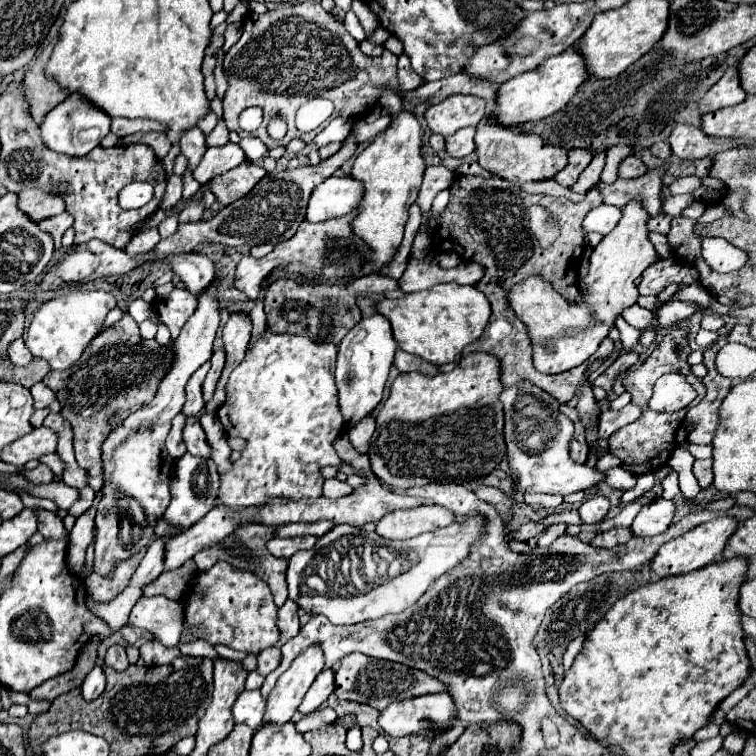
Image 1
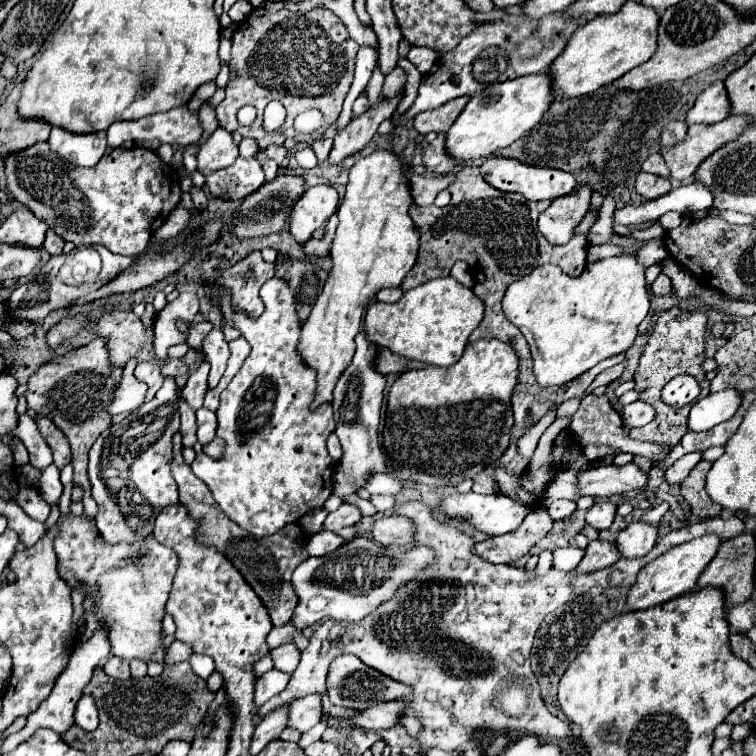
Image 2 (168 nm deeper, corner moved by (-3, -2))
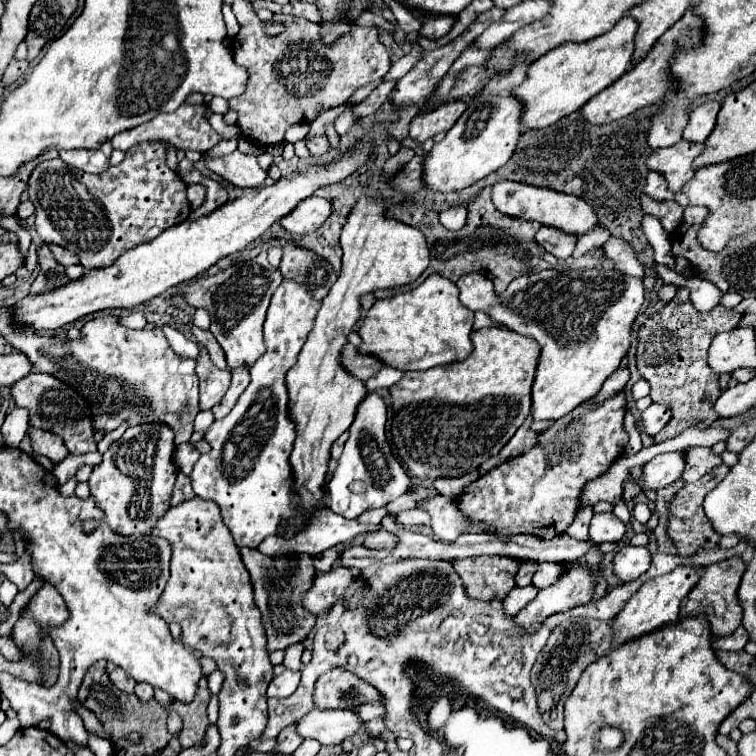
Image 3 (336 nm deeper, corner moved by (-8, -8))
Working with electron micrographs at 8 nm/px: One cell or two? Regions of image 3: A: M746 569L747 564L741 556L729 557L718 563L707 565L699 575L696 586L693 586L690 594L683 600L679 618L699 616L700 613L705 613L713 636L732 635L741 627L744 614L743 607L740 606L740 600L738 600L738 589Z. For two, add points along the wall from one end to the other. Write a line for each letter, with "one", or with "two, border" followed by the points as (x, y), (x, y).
A: one

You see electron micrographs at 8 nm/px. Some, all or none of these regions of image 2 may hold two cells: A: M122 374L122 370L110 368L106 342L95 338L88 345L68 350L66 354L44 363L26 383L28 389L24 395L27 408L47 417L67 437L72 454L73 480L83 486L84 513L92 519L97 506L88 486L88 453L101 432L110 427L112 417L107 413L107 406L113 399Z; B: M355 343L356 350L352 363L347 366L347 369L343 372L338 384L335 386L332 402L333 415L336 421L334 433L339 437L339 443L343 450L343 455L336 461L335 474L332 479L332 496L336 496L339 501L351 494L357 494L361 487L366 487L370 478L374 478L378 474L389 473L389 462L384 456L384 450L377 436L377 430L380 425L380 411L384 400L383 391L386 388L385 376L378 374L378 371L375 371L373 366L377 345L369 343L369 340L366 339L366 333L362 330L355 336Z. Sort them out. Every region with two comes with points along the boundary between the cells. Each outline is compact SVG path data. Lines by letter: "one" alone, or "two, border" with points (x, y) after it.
A: one
B: one

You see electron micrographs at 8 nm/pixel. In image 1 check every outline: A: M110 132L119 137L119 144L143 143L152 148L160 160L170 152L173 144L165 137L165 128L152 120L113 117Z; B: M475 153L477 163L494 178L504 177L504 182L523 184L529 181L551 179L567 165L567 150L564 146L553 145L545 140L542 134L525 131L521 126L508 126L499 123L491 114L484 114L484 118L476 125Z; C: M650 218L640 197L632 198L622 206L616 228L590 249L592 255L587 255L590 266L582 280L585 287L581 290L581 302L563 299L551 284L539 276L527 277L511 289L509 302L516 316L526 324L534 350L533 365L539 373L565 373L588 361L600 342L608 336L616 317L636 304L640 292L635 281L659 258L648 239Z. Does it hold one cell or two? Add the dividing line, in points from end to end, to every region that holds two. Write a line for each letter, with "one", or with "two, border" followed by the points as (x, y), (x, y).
A: two, border (164, 132), (156, 130), (135, 131), (119, 138)
B: one
C: one

